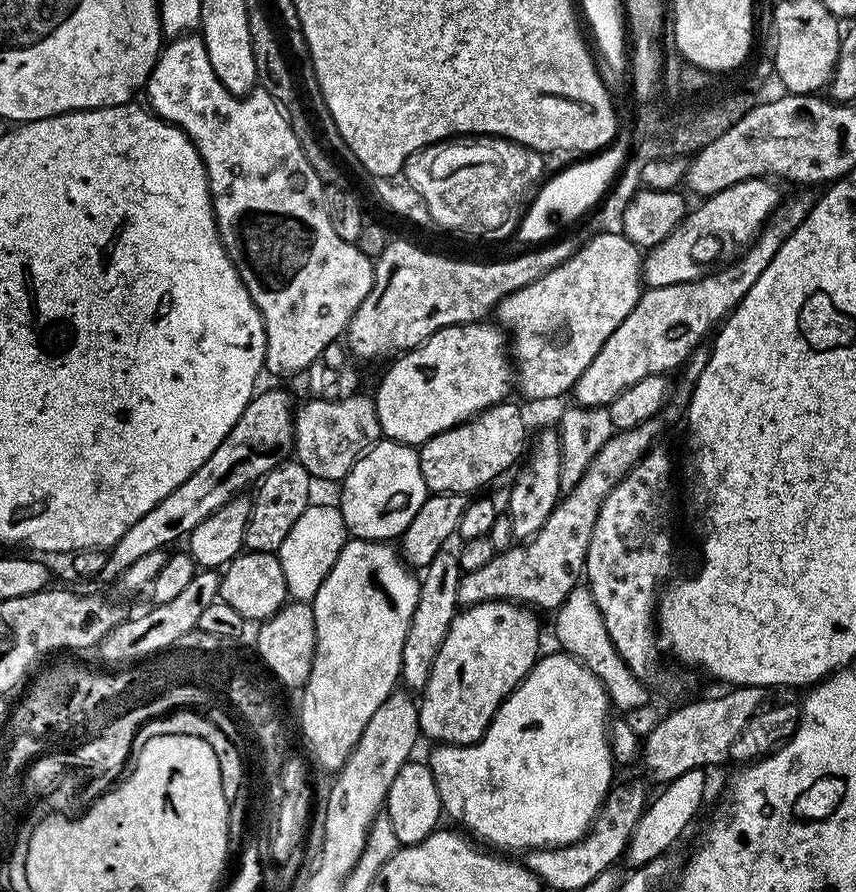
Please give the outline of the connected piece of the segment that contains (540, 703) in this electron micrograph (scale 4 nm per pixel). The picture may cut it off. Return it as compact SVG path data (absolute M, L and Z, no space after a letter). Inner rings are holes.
M556 650L553 656L541 655L534 667L529 670L528 675L525 676L524 681L514 689L511 695L501 702L500 709L496 711L496 717L488 725L483 738L476 741L475 744L453 747L449 751L452 752L449 756L444 753L447 751L443 747L433 747L436 749L433 750L432 757L427 757L426 763L434 774L434 782L438 786L438 794L440 795L443 811L447 815L449 812L454 819L461 820L473 832L473 834L471 833L473 837L481 836L482 839L489 840L496 847L496 850L509 848L512 852L520 852L523 848L561 849L583 840L592 826L592 821L596 818L596 813L600 811L600 806L604 803L605 796L608 795L614 784L614 779L612 780L614 761L612 748L608 744L608 733L610 731L608 710L610 711L610 701L607 689L604 688L603 682L581 660L577 660L563 650ZM587 740L592 743L592 772L580 772L580 744L586 743Z

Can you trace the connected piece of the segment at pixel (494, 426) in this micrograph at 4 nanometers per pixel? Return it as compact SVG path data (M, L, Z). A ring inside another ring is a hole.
M512 403L490 406L465 424L454 426L419 445L422 478L429 493L479 493L478 490L483 484L488 484L495 476L502 475L512 463L515 465L525 455L526 441L529 439L528 428L524 425L523 410Z

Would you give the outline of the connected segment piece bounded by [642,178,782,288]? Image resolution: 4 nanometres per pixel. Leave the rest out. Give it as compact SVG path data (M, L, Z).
M768 178L743 180L707 197L697 208L695 205L676 227L674 234L670 234L670 238L647 249L642 260L643 283L649 288L657 288L700 280L708 275L715 265L712 263L723 254L724 248L747 248L782 203L782 195L772 184L775 183Z

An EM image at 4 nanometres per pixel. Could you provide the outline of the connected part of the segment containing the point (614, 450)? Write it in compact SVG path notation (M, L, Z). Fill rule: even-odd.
M660 418L647 420L642 422L642 426L612 435L606 446L594 454L589 468L578 479L578 484L567 494L561 495L560 503L554 506L550 518L546 518L546 526L542 526L538 534L534 534L523 547L512 546L516 548L497 551L484 566L461 575L458 582L458 605L471 606L486 604L490 600L506 600L533 609L559 609L584 576L590 538L594 534L598 510L606 494L610 494L617 482L659 441L656 439L664 428L662 421Z

